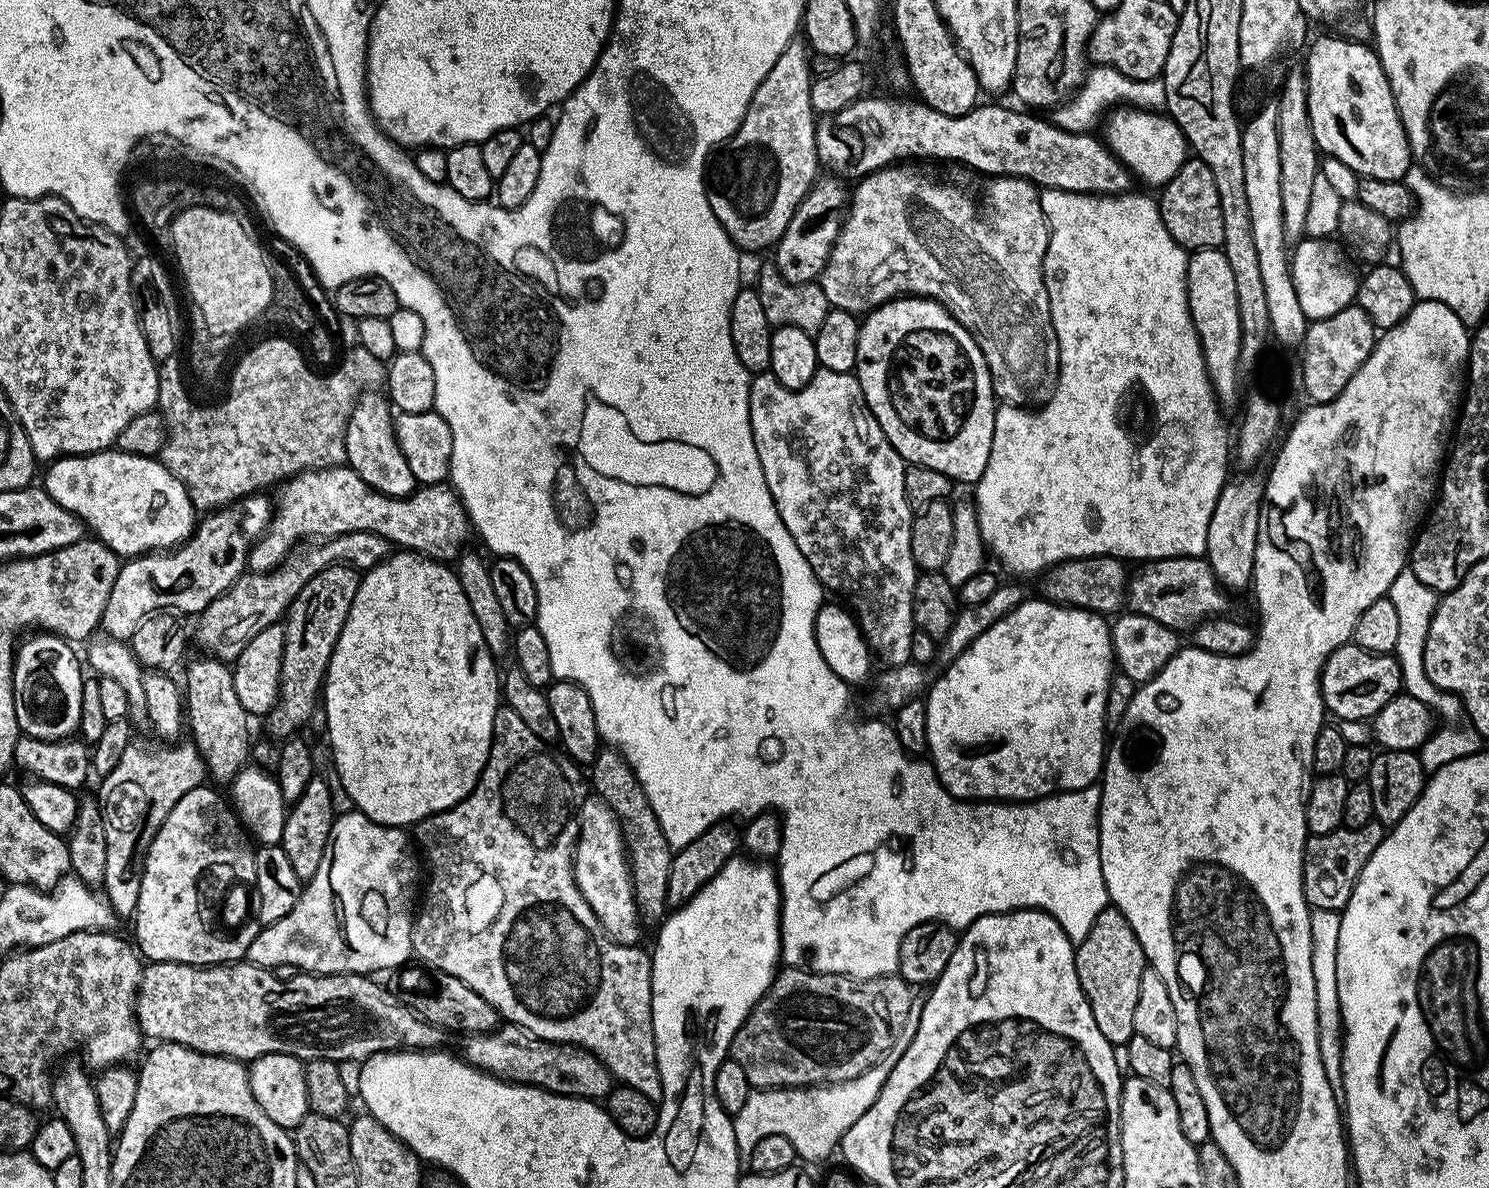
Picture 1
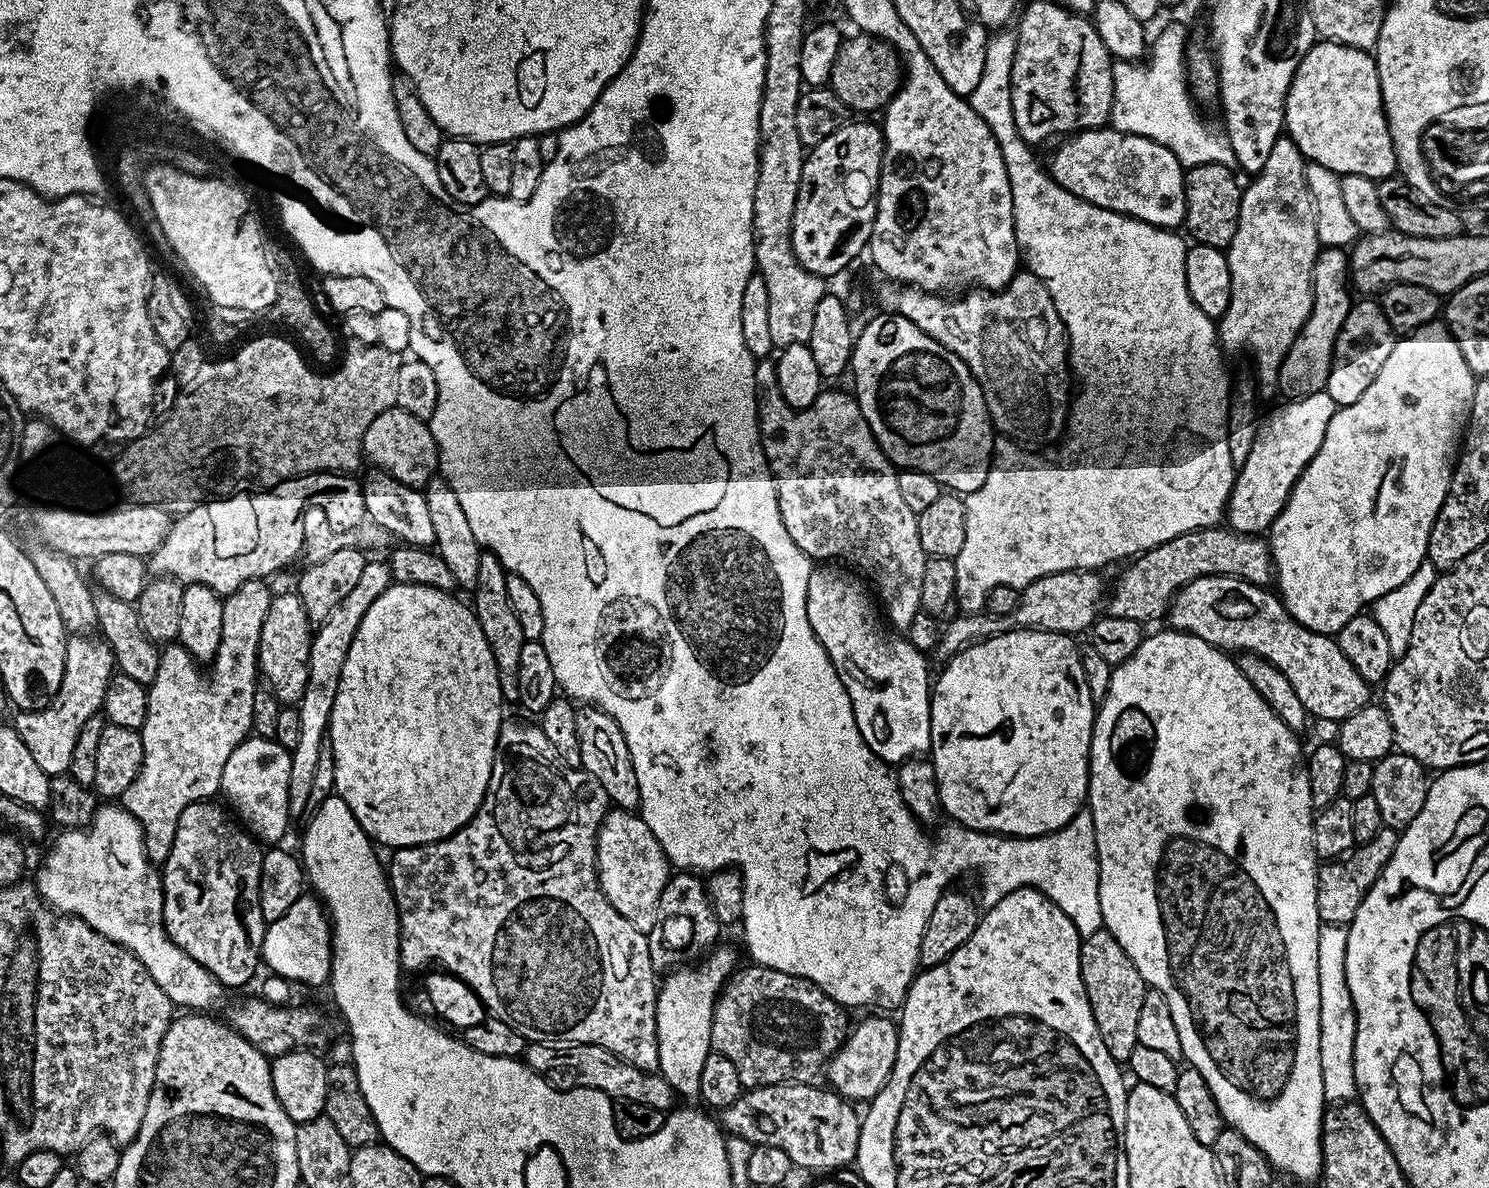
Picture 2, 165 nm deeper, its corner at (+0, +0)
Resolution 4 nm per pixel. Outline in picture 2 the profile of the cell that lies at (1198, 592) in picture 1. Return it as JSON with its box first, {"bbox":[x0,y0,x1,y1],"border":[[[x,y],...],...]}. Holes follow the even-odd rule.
{"bbox":[1166,576,1369,721],"border":[[[1233,576],[1194,578],[1172,599],[1166,620],[1175,631],[1202,638],[1209,649],[1225,648],[1225,653],[1249,652],[1266,658],[1294,686],[1309,717],[1341,721],[1350,718],[1369,703],[1369,684],[1350,666],[1350,660],[1331,635],[1310,630],[1300,624],[1284,607],[1275,591]]]}

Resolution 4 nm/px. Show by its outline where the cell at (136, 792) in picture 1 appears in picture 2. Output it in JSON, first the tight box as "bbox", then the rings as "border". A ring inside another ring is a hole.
{"bbox":[122,579,270,866],"border":[[[263,579],[251,580],[242,586],[238,586],[238,590],[227,593],[223,597],[224,605],[222,606],[222,638],[220,645],[216,651],[216,656],[210,661],[212,668],[212,677],[209,680],[203,680],[200,677],[197,661],[192,659],[192,655],[188,653],[178,642],[163,645],[160,652],[160,661],[158,662],[158,672],[154,675],[152,684],[147,685],[148,689],[148,713],[146,714],[146,722],[139,728],[139,734],[142,738],[142,750],[144,757],[142,758],[142,766],[138,778],[127,790],[122,797],[122,806],[140,823],[140,828],[144,832],[144,849],[148,855],[148,859],[153,865],[162,866],[166,862],[166,858],[170,858],[170,846],[174,846],[174,834],[178,830],[178,818],[182,814],[182,810],[186,810],[186,806],[196,804],[199,800],[208,800],[209,798],[221,791],[220,783],[222,782],[222,770],[226,770],[226,758],[230,758],[233,752],[243,740],[247,740],[252,732],[251,714],[253,713],[254,696],[258,689],[258,665],[256,663],[256,654],[260,645],[260,635],[262,634],[262,622],[266,622],[266,610],[264,609],[264,596],[270,591],[269,585]]]}

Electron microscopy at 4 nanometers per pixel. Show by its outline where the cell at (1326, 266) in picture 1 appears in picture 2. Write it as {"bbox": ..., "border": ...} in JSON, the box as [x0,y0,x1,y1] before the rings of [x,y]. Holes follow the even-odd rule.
{"bbox":[1277,247,1353,399],"border":[[[1323,247],[1316,257],[1316,266],[1312,274],[1312,306],[1311,314],[1308,316],[1298,338],[1291,344],[1290,350],[1283,360],[1280,367],[1279,378],[1277,380],[1277,389],[1280,388],[1282,396],[1289,399],[1296,399],[1302,396],[1308,396],[1311,393],[1323,391],[1326,378],[1329,376],[1330,362],[1332,361],[1333,344],[1337,340],[1338,330],[1345,321],[1346,314],[1349,313],[1353,305],[1353,299],[1348,279],[1350,276],[1350,258],[1347,251],[1342,248],[1325,248]]]}

